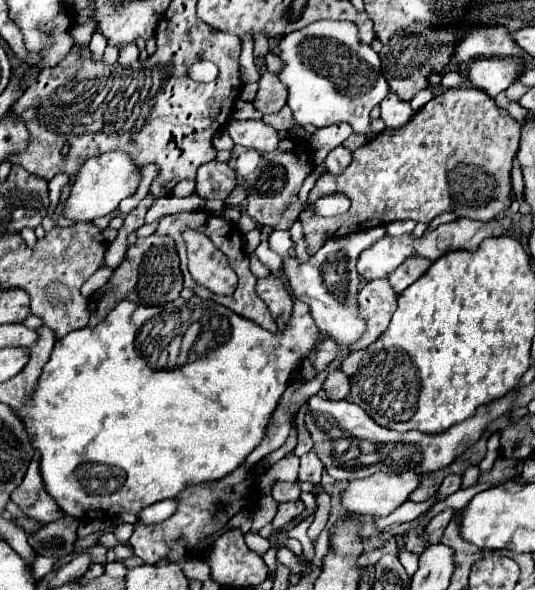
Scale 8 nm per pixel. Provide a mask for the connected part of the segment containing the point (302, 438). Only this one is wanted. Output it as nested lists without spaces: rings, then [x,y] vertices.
[[[305,403],[301,406],[300,410],[296,415],[296,424],[297,424],[297,444],[294,448],[294,454],[298,457],[307,453],[313,448],[313,441],[309,432],[307,431],[304,423],[305,415],[308,411],[308,404]]]

